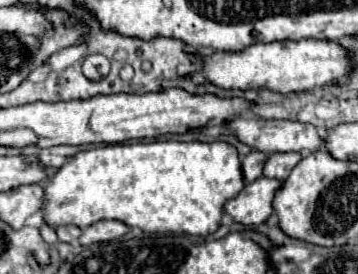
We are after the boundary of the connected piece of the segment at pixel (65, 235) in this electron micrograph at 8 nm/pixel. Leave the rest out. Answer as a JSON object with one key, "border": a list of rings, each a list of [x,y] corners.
{"border":[[[66,224],[66,226],[60,226],[58,228],[58,240],[62,240],[62,242],[72,242],[72,240],[76,240],[78,236],[80,236],[80,228],[78,226],[72,226],[72,224]]]}

